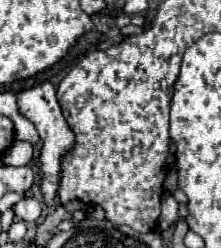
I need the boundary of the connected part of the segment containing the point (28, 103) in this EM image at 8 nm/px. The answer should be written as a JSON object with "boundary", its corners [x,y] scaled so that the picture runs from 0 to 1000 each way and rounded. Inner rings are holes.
{"boundary":[[[195,331],[195,339],[167,339],[149,355],[122,355],[122,363],[86,371],[77,379],[77,427],[86,427],[86,460],[113,468],[122,484],[140,484],[158,500],[176,548],[186,548],[186,573],[195,573],[195,597],[186,597],[186,702],[195,702],[186,774],[195,774],[204,823],[231,823],[240,790],[258,774],[276,629],[321,605],[330,540],[312,532],[312,508],[303,508],[303,492],[276,460],[276,435],[267,435],[267,411],[258,411],[258,387],[249,387],[249,355],[240,355],[231,331]]]}

